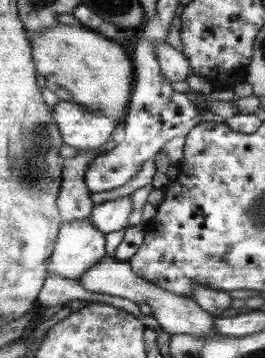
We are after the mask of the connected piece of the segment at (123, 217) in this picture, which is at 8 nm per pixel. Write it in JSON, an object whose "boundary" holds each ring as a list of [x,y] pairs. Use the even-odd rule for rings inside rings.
{"boundary":[[[131,194],[94,205],[89,219],[98,230],[107,235],[114,231],[127,231],[130,214],[132,214]]]}

